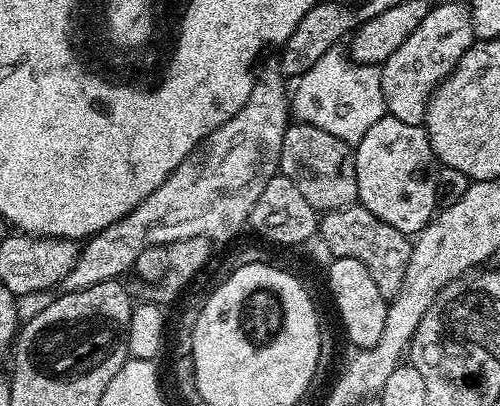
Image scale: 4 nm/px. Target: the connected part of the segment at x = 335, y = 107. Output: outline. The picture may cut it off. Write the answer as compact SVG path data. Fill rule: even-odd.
M344 47L327 50L311 70L296 77L297 89L291 92L291 112L302 124L319 126L335 138L343 138L355 146L387 113L383 102L381 70L376 64L359 64L352 59Z

